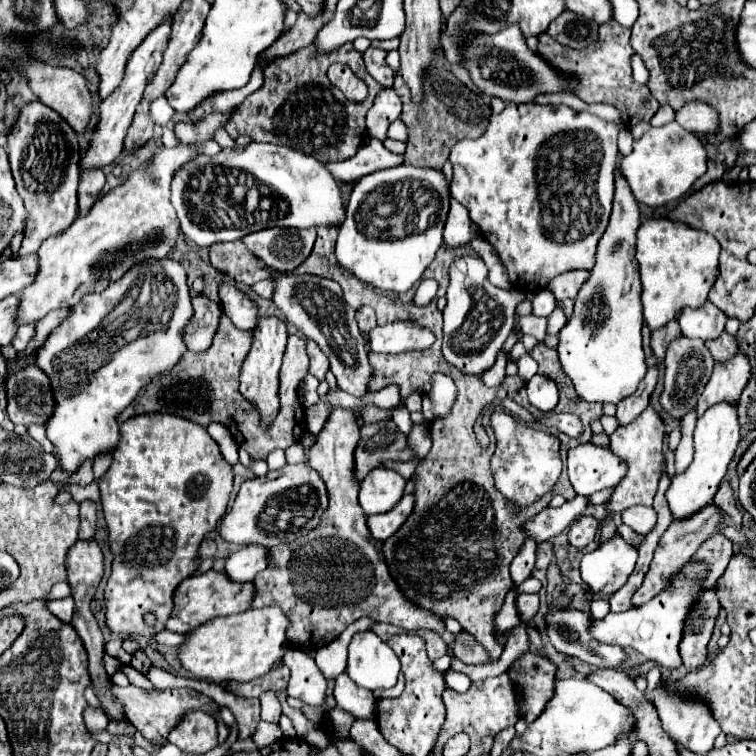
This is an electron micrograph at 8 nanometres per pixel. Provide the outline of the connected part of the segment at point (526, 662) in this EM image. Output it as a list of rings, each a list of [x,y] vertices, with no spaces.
[[[529,652],[513,664],[509,676],[513,684],[521,688],[521,716],[527,718],[527,722],[533,722],[555,694],[557,666],[549,658]]]

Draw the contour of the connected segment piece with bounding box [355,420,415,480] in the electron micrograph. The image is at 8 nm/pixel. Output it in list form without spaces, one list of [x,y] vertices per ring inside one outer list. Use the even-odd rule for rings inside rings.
[[[391,420],[365,424],[361,428],[361,442],[355,448],[355,474],[363,480],[369,470],[385,460],[407,462],[413,456],[407,436]]]

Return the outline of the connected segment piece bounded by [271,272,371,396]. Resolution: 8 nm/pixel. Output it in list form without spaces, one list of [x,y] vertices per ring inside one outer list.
[[[287,272],[287,274],[275,274],[271,278],[275,290],[273,290],[273,302],[275,306],[283,312],[283,316],[295,324],[307,338],[315,340],[319,344],[319,348],[323,350],[323,354],[329,358],[331,362],[331,370],[337,378],[337,386],[353,396],[363,396],[367,392],[367,378],[371,376],[371,366],[367,362],[367,346],[361,338],[361,330],[357,328],[357,322],[355,322],[355,310],[343,300],[343,292],[341,292],[341,286],[333,280],[327,280],[327,278],[321,278],[321,276],[311,276],[311,274],[293,274],[293,272]]]

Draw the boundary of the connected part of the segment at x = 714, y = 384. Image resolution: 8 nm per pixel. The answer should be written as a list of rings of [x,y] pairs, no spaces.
[[[737,350],[737,354],[731,356],[727,362],[715,362],[713,374],[703,394],[699,396],[697,414],[701,416],[709,406],[723,400],[737,402],[749,378],[751,378],[751,364],[747,354],[743,354],[741,350]]]

